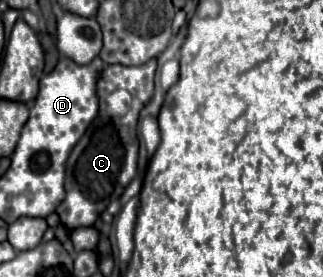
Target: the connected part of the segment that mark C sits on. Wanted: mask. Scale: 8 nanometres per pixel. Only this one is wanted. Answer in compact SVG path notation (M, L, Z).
M92 124L86 134L82 136L82 140L74 146L72 154L70 154L70 160L66 164L66 198L64 202L56 208L56 214L60 216L60 222L64 228L68 230L74 230L74 228L80 228L80 226L94 226L96 218L106 210L106 206L120 198L124 188L130 184L130 180L136 176L136 166L138 166L138 144L136 140L130 142L130 154L128 154L128 148L120 142L118 134L116 134L118 128L114 128L114 124Z

